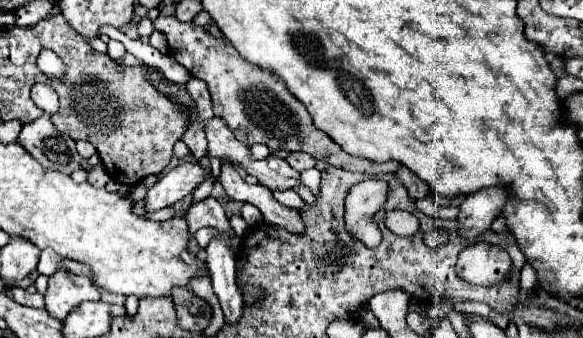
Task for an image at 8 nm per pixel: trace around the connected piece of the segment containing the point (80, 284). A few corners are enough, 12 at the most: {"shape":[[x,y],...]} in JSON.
{"shape":[[49,276],[47,312],[63,320],[81,302],[100,301],[89,278]]}

